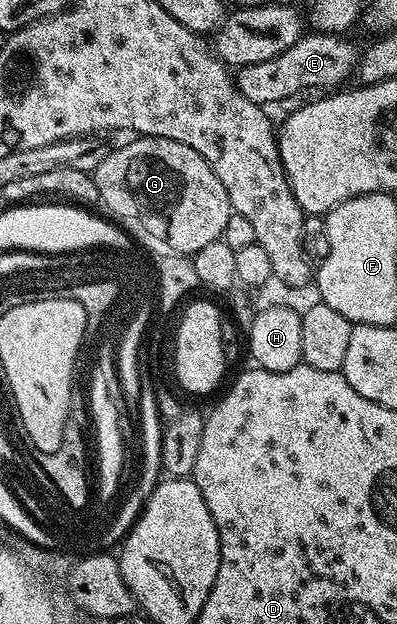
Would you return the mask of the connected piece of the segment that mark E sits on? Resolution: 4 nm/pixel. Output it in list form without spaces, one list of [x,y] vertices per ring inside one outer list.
[[[313,31],[305,34],[298,42],[294,42],[294,46],[290,46],[290,50],[282,50],[282,54],[266,58],[266,62],[254,62],[239,69],[234,76],[238,90],[242,90],[242,94],[246,94],[250,102],[269,106],[268,104],[276,104],[279,100],[288,100],[307,88],[331,89],[336,86],[331,84],[338,83],[351,72],[353,75],[358,68],[358,48],[344,39],[348,38],[331,32]]]

